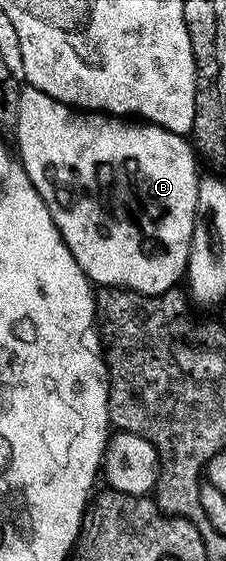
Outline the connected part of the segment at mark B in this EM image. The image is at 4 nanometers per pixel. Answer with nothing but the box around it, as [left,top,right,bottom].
[16,85,200,294]

